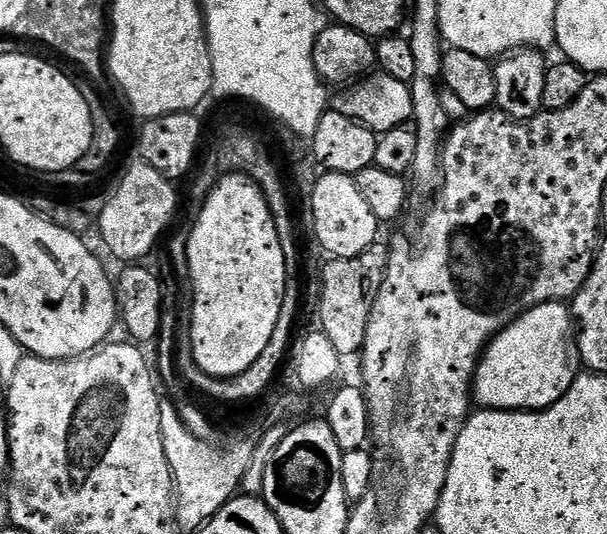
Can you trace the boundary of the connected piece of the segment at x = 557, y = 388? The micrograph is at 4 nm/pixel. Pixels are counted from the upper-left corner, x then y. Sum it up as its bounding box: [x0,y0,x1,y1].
[472,301,582,409]

